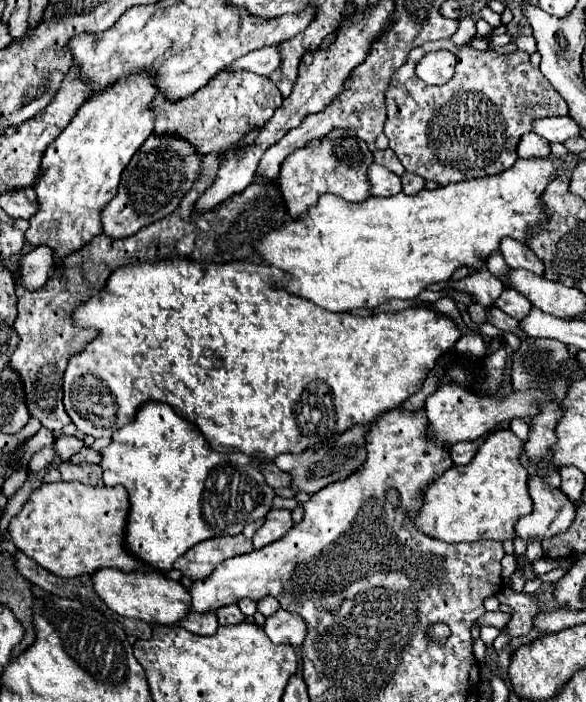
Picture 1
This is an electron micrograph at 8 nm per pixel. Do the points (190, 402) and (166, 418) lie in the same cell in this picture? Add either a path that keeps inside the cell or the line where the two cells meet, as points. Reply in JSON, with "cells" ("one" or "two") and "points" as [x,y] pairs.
{"cells":"two","points":[[142,406],[150,401],[168,404],[181,418],[192,422],[192,425],[195,425],[196,429],[199,430]]}

